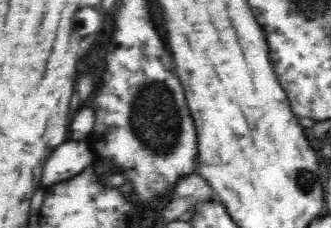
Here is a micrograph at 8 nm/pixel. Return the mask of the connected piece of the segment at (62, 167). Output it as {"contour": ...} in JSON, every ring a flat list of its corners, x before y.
{"contour":[[84,140,66,141,48,157,42,183,52,185,66,179,72,179,78,175,86,166,94,164,94,152]]}

